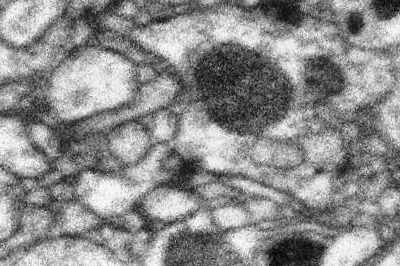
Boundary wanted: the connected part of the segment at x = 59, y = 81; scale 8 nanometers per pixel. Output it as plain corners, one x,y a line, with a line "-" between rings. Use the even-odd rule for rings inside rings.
88,43
74,49
74,53
52,71
44,103
56,113
64,127
74,127
78,121
86,121
90,117
98,117
102,113
118,111
130,105
140,91
136,75
138,65
134,65
134,61
116,51
102,49
96,43

